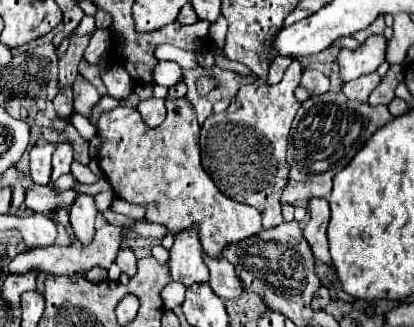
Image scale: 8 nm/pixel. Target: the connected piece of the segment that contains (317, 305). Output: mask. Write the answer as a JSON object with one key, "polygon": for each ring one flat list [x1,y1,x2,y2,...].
{"polygon":[[322,286,322,288,314,294,314,298,312,298,312,308,314,308,314,310,322,310,322,308,326,308,328,304,330,304,330,292,328,292,326,286]]}

